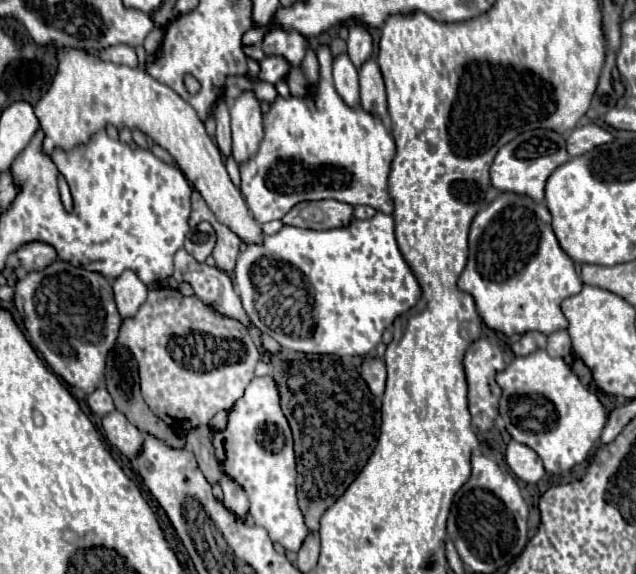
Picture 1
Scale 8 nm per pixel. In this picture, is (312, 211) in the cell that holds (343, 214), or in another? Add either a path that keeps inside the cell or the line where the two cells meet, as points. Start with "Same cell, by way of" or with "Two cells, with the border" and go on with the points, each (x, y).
Same cell, by way of (328, 212)

